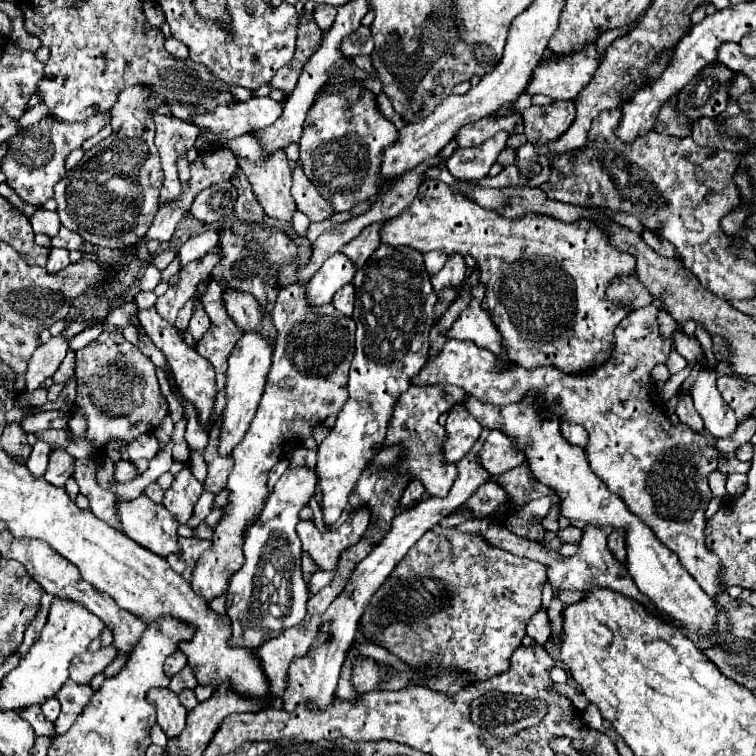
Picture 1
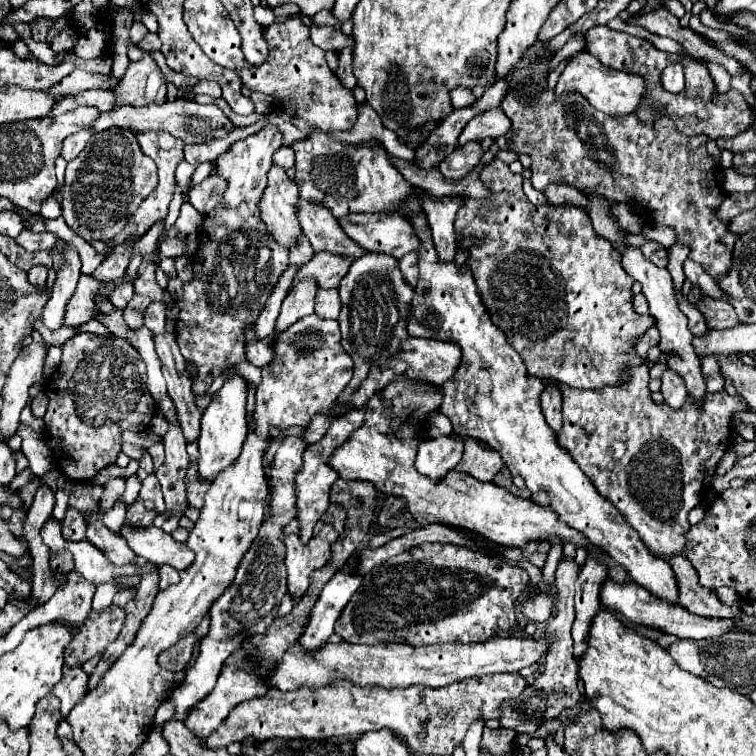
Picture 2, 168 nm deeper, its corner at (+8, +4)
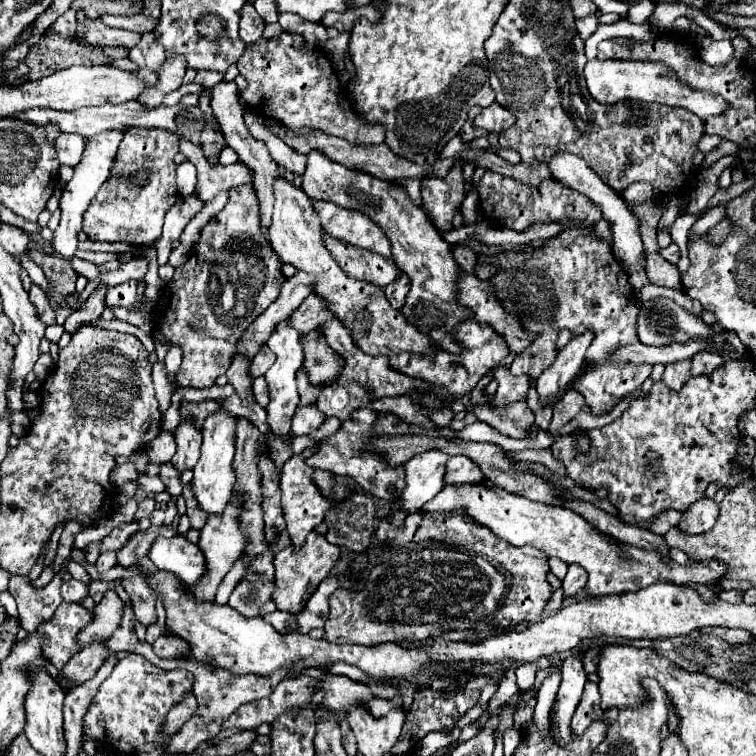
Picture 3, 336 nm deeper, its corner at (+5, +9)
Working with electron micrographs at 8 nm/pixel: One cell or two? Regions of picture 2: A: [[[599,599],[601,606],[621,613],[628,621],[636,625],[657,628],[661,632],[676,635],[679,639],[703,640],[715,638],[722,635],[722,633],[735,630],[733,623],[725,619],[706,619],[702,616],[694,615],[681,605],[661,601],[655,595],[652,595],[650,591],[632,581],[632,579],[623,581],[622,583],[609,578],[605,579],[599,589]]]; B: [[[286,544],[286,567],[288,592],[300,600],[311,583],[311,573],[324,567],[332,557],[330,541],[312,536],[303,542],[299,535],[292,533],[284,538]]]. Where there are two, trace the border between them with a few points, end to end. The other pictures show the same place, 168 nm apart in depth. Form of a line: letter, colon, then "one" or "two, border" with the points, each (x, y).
A: one
B: one

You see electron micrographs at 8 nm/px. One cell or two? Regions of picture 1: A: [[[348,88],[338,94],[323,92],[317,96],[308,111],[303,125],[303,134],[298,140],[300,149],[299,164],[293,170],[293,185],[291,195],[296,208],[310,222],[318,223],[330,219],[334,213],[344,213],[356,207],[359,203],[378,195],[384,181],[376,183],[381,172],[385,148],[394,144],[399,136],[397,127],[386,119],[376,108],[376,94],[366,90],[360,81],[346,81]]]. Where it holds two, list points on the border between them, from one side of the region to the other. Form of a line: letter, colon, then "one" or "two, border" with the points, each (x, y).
A: two, border (300, 163), (303, 174), (332, 205), (336, 212)

